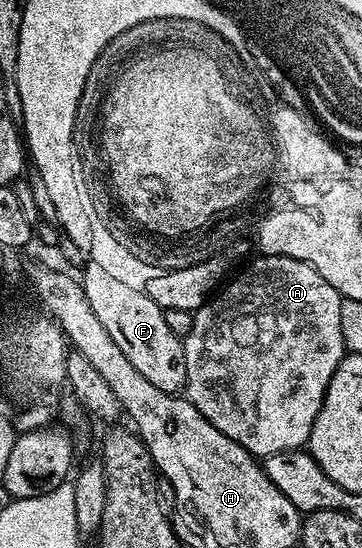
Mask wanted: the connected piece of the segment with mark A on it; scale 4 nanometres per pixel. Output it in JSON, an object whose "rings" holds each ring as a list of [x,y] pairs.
{"rings":[[[282,255],[258,258],[257,262],[250,263],[232,283],[228,282],[219,292],[213,293],[204,305],[193,313],[192,327],[182,341],[186,356],[186,397],[188,401],[194,404],[194,408],[198,408],[198,412],[202,412],[202,416],[206,416],[206,420],[210,420],[214,428],[218,428],[218,432],[230,436],[230,440],[242,444],[242,448],[246,448],[251,454],[266,459],[272,454],[284,454],[287,450],[307,447],[308,437],[314,428],[314,420],[318,420],[318,412],[324,403],[326,388],[338,364],[344,359],[346,351],[342,340],[341,294],[330,283],[327,283],[314,267],[302,260]]]}

